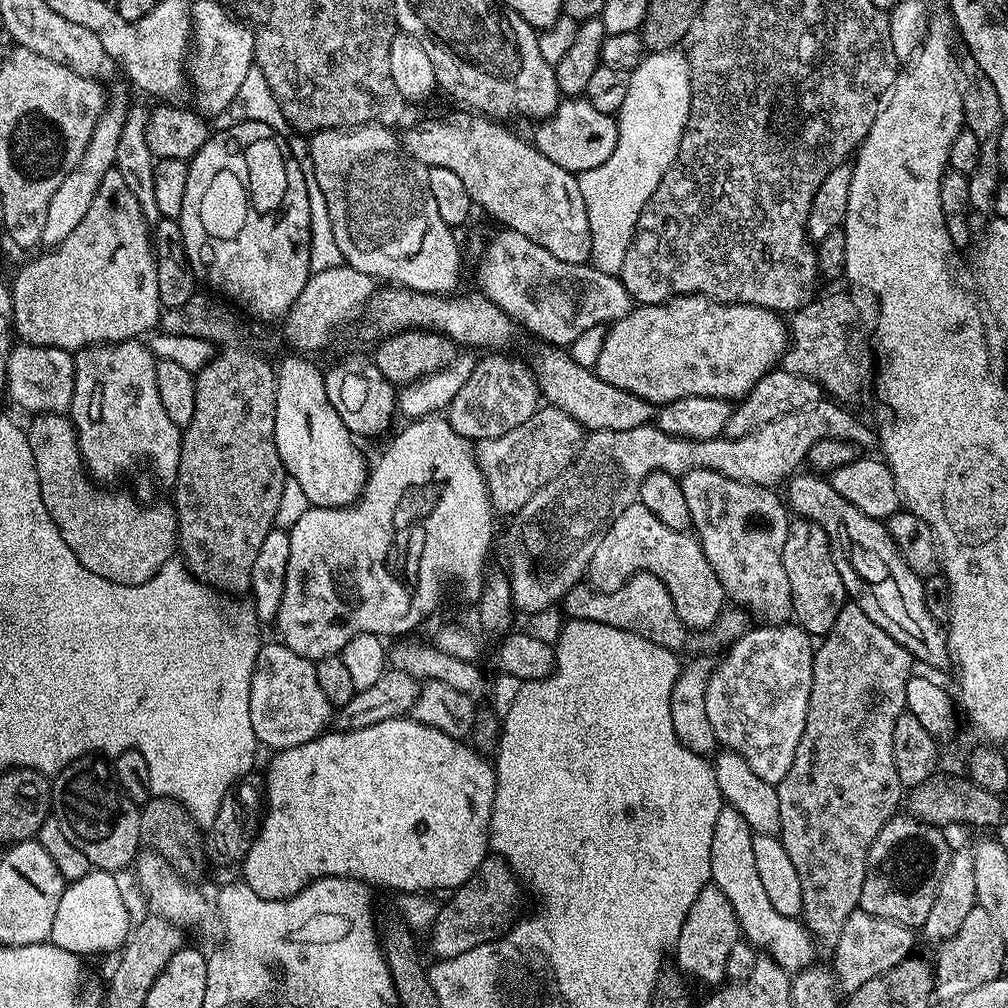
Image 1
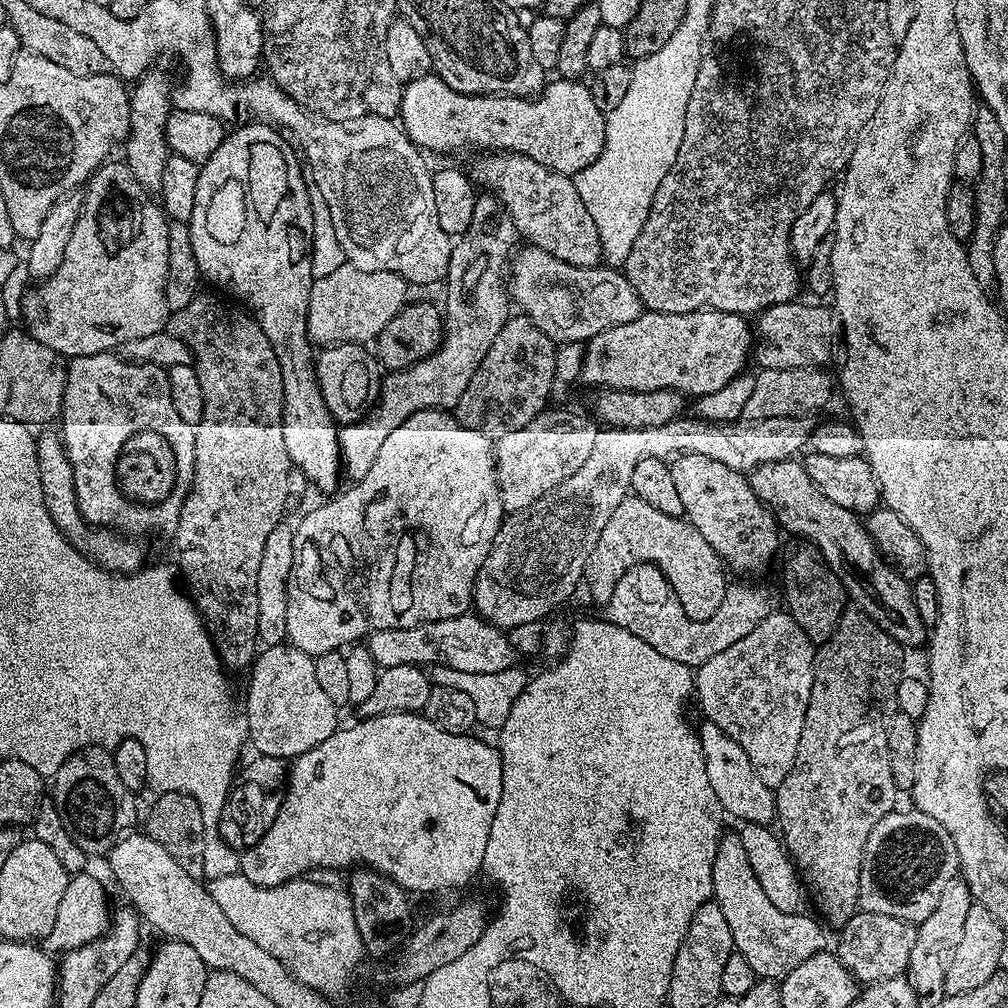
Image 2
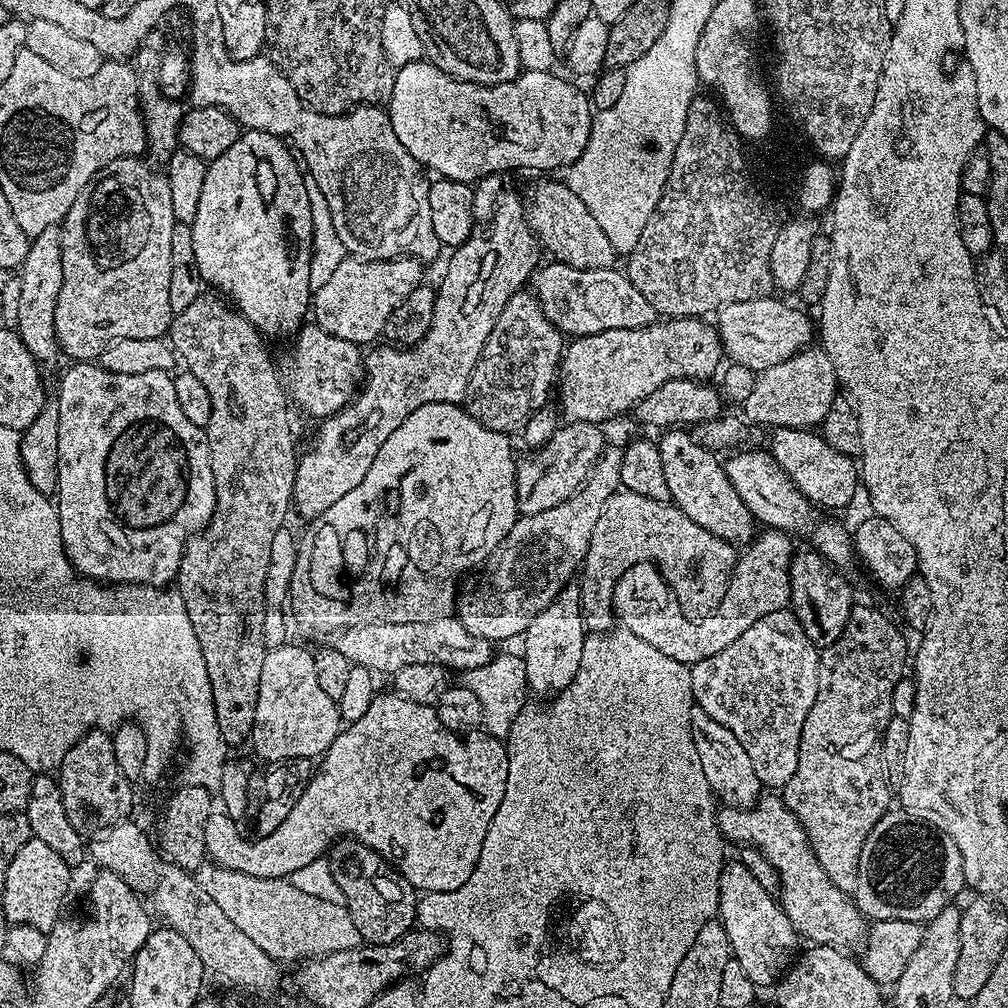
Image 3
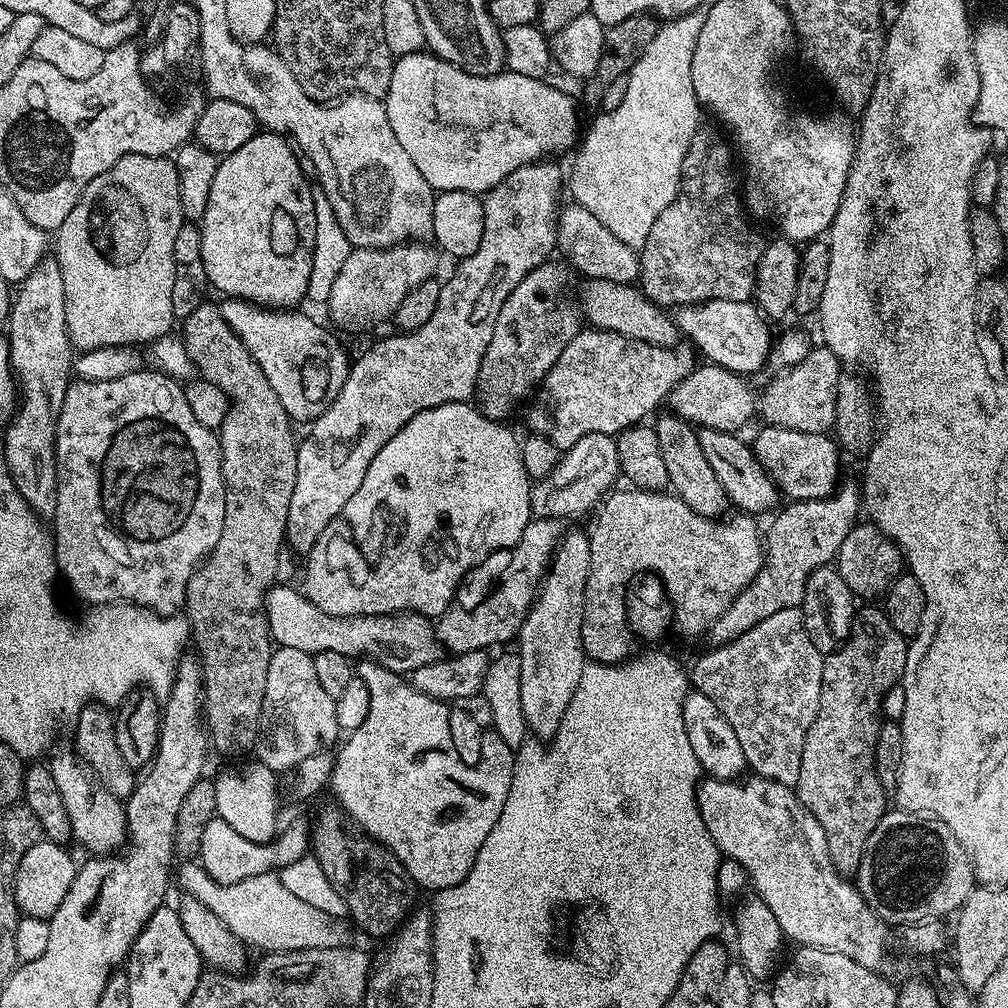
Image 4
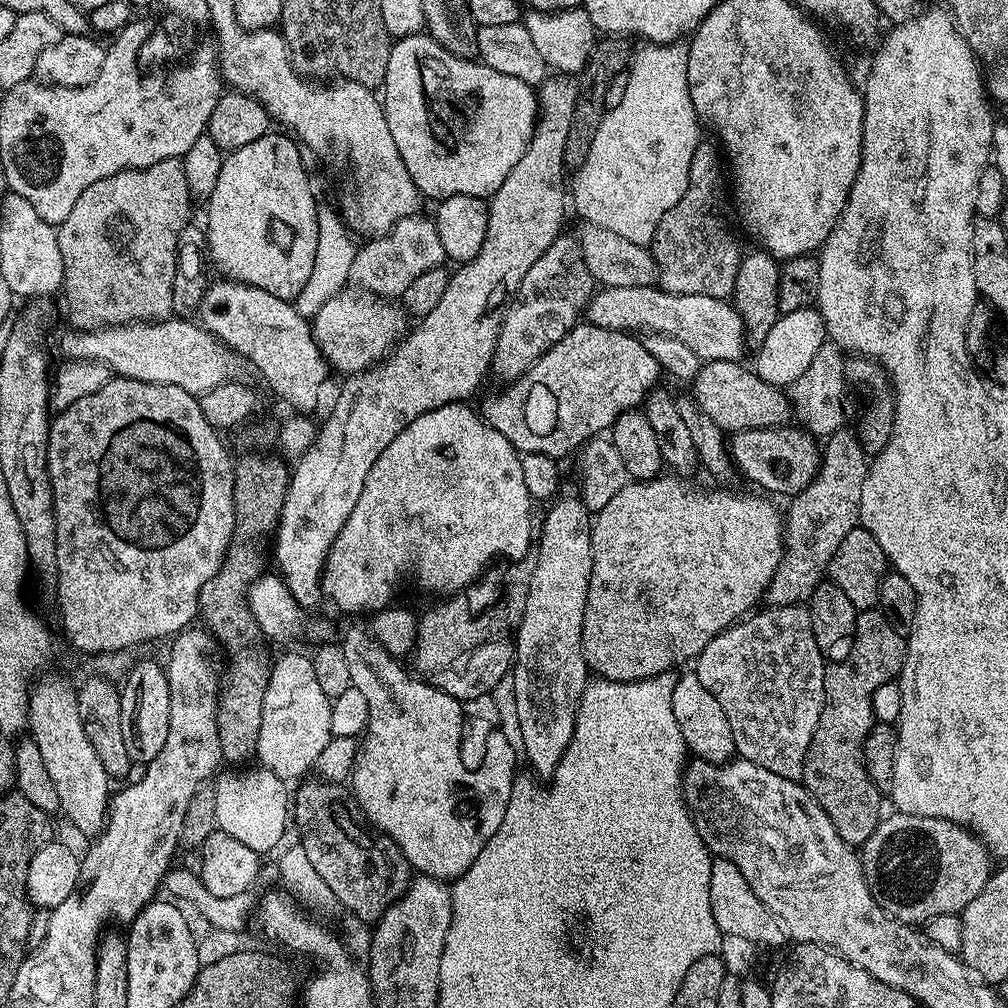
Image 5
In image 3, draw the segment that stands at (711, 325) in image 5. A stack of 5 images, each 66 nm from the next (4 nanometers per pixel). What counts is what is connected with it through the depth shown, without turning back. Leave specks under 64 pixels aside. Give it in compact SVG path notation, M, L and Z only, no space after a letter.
M763 296L750 302L736 302L715 313L714 327L720 333L723 355L731 363L741 364L759 374L809 347L804 338L806 334L814 334L814 330L796 330L796 315L801 309L776 299Z

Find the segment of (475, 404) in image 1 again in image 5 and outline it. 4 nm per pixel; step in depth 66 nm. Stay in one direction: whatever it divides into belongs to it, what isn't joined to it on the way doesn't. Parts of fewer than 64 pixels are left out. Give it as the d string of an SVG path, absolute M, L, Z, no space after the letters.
M575 235L557 236L546 250L546 254L542 254L542 258L538 258L538 262L534 262L534 266L526 270L526 278L522 278L516 295L512 297L508 307L504 310L504 320L500 323L500 333L490 369L491 375L504 380L500 382L511 382L529 372L570 329L576 327L593 295L594 281L586 266L586 258L582 258L582 246L579 239Z

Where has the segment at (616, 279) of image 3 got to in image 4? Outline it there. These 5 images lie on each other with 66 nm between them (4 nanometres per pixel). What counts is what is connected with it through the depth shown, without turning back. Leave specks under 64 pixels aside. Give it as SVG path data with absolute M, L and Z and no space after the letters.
M588 280L580 292L579 311L593 329L617 332L626 338L638 339L658 347L672 347L681 339L676 321L667 311L653 304L639 287L609 280Z

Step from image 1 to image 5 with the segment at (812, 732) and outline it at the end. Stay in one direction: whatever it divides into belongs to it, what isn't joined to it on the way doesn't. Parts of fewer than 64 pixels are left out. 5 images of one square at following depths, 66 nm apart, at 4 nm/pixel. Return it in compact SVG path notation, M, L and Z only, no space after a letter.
M879 607L866 608L856 613L856 634L852 638L852 649L844 660L829 663L824 670L824 705L818 718L818 726L814 730L814 738L810 742L810 750L806 754L802 783L808 793L826 810L830 822L834 822L834 830L853 846L862 846L874 834L880 825L880 789L870 782L870 774L866 774L864 765L864 743L870 734L872 725L877 723L872 705L874 692L883 683L890 683L899 677L904 665L905 637Z

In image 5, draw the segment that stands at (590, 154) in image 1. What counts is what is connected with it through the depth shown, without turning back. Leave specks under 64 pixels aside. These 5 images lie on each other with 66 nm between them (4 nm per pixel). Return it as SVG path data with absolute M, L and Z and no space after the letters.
M427 34L401 36L393 43L390 50L390 62L386 62L386 78L382 85L382 103L384 117L390 126L390 134L394 134L394 146L398 146L398 154L402 158L402 162L406 162L406 170L410 170L410 178L414 182L414 186L418 186L421 197L433 196L433 201L436 202L450 198L454 194L470 194L471 196L491 198L498 190L498 186L502 186L502 182L506 182L506 174L510 174L510 170L514 170L518 158L522 158L522 154L526 154L538 119L538 92L533 85L518 82L518 78L510 78L510 74L498 74L498 70L486 66L483 62L456 56L450 50L443 48L433 36Z

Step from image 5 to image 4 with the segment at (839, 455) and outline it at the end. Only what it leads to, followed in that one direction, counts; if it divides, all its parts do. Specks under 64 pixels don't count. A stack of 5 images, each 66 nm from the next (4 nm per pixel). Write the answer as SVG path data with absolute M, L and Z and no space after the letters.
M847 480L831 496L817 500L793 500L785 503L771 517L772 525L766 528L762 536L764 564L756 577L744 587L742 594L738 594L732 605L712 623L706 633L709 645L728 644L734 638L746 634L746 630L758 626L758 622L778 614L778 610L800 607L810 574L835 561L846 534L850 534L850 530L858 523L859 516L856 515L861 515L861 485L857 481L855 484Z

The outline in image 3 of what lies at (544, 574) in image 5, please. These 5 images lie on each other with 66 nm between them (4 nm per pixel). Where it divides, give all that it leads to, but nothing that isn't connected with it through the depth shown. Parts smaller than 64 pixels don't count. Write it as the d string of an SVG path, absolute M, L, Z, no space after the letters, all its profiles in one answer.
M570 583L561 590L558 598L554 598L554 602L550 602L550 606L546 606L546 610L542 610L542 614L538 614L538 618L534 618L534 622L530 622L522 637L522 655L526 662L528 687L535 695L537 692L544 696L540 698L548 698L566 690L570 682L574 682L582 662L585 635L584 611L580 609L580 589L575 583Z

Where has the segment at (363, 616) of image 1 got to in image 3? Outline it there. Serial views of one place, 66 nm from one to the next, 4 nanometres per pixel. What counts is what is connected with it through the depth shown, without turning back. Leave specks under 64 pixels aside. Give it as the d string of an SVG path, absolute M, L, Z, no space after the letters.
M431 404L418 406L386 442L378 450L378 458L366 470L366 478L350 490L350 494L342 494L330 510L318 514L307 525L304 537L299 537L297 561L294 565L294 574L291 585L290 612L296 615L296 624L308 636L324 636L327 632L339 634L346 628L362 626L370 622L434 622L438 618L453 615L458 608L456 600L456 579L463 572L471 570L475 564L480 564L484 559L491 557L499 549L501 542L510 534L514 522L518 519L516 507L516 461L512 456L512 444L503 432L495 432L482 422L478 422L470 413L465 412L459 404Z

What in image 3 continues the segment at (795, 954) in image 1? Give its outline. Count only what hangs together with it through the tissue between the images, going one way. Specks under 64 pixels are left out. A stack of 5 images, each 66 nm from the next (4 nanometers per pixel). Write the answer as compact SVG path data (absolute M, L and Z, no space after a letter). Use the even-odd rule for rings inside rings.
M740 860L725 863L719 878L718 918L726 930L733 959L742 965L757 988L775 987L788 971L802 938L777 897L765 890ZM794 954L794 955L793 955Z

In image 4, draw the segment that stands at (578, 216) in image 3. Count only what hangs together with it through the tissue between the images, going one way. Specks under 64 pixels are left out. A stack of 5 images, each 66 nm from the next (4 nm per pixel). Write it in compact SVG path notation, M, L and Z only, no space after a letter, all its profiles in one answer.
M575 202L566 204L559 209L556 218L556 242L559 251L564 251L563 259L588 280L635 285L640 278L637 249L626 246L626 242L618 242L618 238L614 238L614 234L610 234L610 230L606 230L606 226L602 226L594 214L590 214L590 210Z

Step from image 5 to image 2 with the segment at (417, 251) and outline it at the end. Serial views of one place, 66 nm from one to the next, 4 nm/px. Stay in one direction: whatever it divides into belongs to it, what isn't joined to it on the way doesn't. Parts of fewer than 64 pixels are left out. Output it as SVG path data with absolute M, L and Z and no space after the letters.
M344 263L321 280L313 279L308 299L306 331L316 346L364 344L375 341L381 330L409 299L410 285L398 274L386 270L358 270Z

